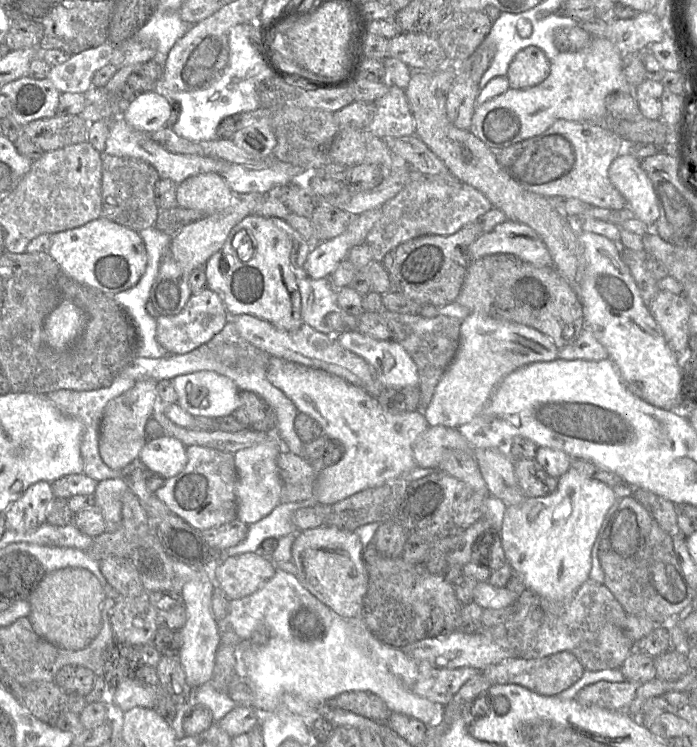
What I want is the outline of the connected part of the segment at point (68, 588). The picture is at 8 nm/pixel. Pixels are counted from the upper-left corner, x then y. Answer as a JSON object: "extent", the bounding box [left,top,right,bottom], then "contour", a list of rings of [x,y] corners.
{"extent":[28,567,106,650],"contour":[[[74,567],[59,569],[47,573],[30,595],[28,602],[31,609],[28,618],[35,632],[46,641],[63,649],[81,650],[101,630],[101,605],[106,597],[98,578],[89,570]]]}

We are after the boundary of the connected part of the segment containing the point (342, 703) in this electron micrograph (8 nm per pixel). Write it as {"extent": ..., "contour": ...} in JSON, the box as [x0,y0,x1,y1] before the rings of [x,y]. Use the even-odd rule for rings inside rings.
{"extent":[325,691,391,723],"contour":[[[367,691],[339,694],[325,701],[325,708],[339,708],[361,715],[375,722],[388,723],[391,711],[377,695]]]}

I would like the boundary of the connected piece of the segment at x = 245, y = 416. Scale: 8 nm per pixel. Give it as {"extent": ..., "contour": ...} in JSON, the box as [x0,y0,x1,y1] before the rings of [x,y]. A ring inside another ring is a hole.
{"extent":[231,392,277,432],"contour":[[[239,392],[239,405],[231,414],[246,429],[255,432],[276,431],[277,417],[273,407],[259,395]]]}

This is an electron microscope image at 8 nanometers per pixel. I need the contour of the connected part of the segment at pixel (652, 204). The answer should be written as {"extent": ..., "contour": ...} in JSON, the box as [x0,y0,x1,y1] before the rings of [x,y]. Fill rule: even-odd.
{"extent":[608,152,660,226],"contour":[[[622,152],[611,164],[608,177],[635,217],[653,226],[660,217],[660,210],[653,184],[641,167],[641,160]]]}

